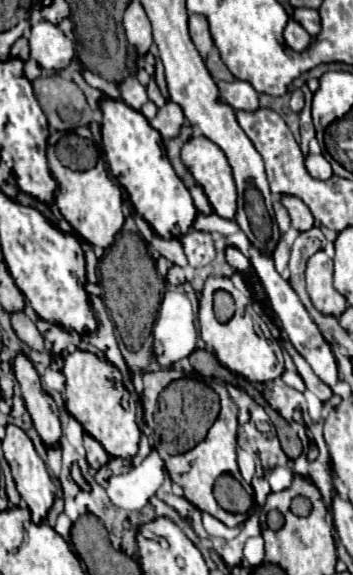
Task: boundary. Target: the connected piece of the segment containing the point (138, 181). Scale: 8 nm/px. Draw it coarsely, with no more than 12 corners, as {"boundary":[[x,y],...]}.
{"boundary":[[103,99],[109,169],[159,237],[181,239],[197,209],[161,135]]}

